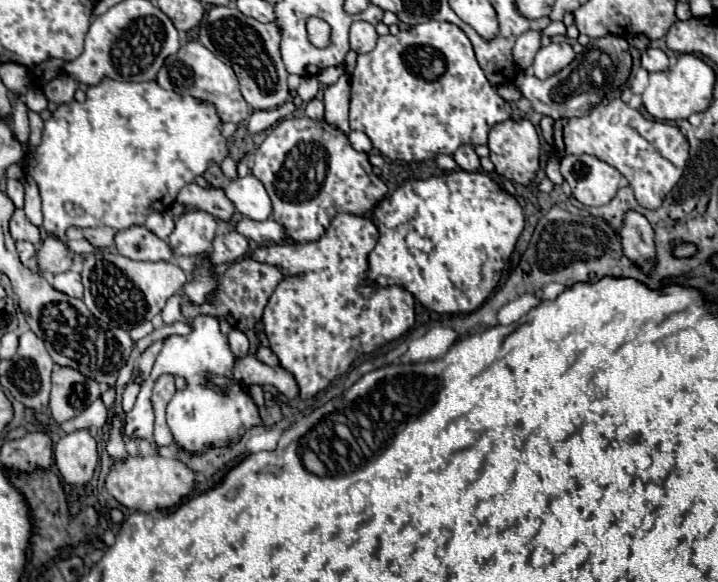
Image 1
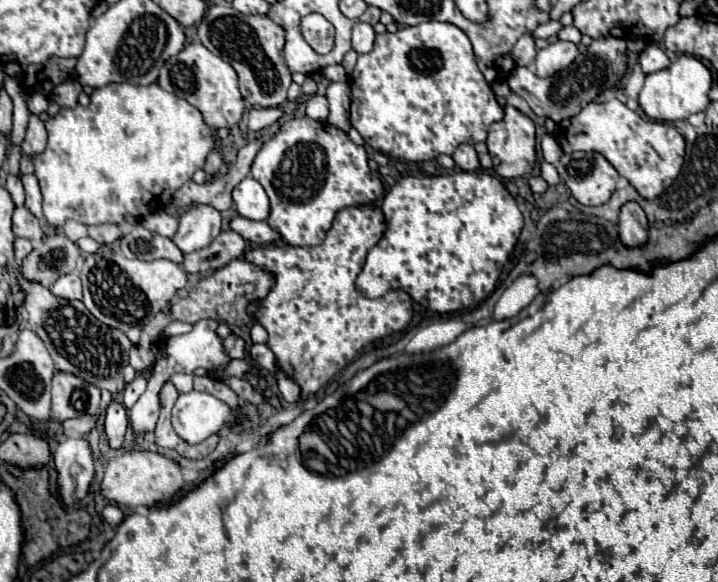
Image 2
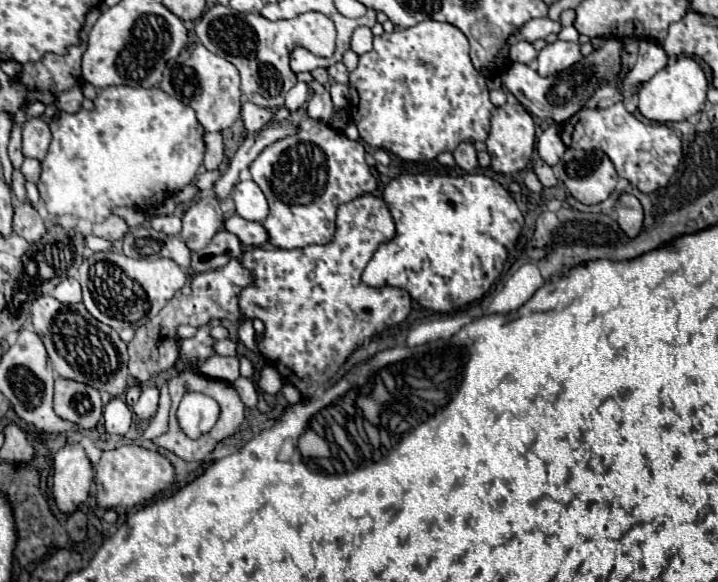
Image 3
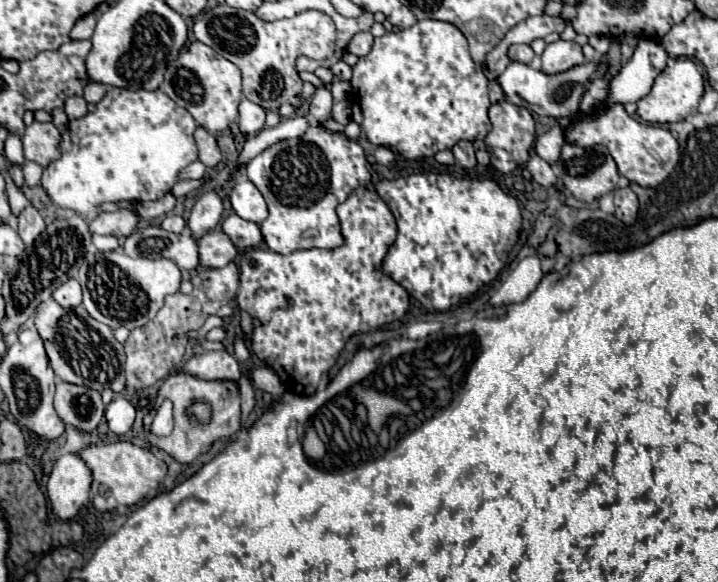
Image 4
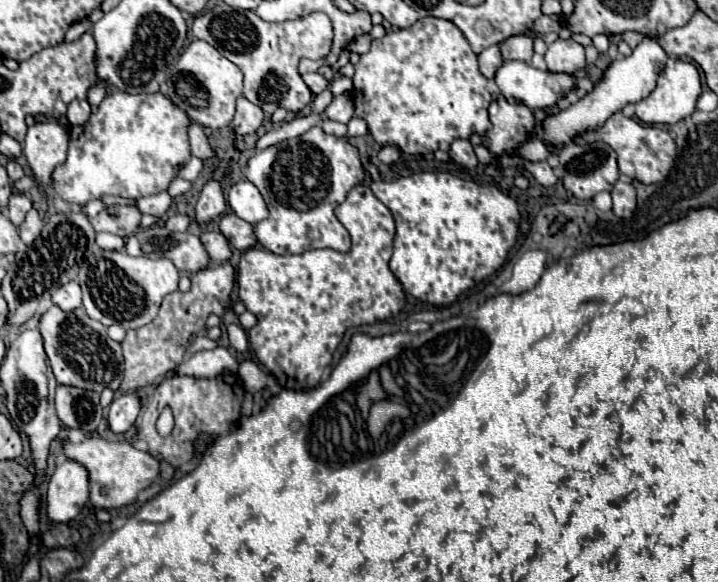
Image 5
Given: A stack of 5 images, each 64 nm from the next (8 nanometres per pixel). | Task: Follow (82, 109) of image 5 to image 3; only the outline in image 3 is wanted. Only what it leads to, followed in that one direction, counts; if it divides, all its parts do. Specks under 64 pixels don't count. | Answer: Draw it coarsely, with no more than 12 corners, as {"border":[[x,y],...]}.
{"border":[[80,86],[56,98],[58,110],[78,112],[82,106]]}

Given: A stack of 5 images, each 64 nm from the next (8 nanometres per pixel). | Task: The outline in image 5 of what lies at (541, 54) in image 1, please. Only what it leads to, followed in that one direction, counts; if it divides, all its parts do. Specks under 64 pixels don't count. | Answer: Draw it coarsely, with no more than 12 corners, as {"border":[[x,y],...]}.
{"border":[[558,38],[544,54],[550,72],[586,68],[584,48]]}

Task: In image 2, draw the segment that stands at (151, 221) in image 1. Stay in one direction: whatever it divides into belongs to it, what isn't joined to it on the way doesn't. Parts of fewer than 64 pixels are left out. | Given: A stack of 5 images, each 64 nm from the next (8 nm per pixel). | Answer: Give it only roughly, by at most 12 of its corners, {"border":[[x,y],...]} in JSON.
{"border":[[164,210],[146,216],[142,224],[160,236],[172,238],[178,220]]}

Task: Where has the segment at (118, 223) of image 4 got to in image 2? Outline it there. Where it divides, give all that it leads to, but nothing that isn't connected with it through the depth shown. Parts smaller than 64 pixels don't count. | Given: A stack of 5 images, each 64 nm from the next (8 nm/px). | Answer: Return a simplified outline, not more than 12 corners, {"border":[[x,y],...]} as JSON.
{"border":[[116,224],[90,226],[88,236],[108,246],[122,236]]}

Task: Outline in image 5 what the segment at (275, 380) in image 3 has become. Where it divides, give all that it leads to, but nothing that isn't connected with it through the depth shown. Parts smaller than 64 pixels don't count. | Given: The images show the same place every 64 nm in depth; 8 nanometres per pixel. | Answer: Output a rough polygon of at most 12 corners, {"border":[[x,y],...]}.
{"border":[[252,360],[240,362],[238,376],[250,394],[274,384]]}

